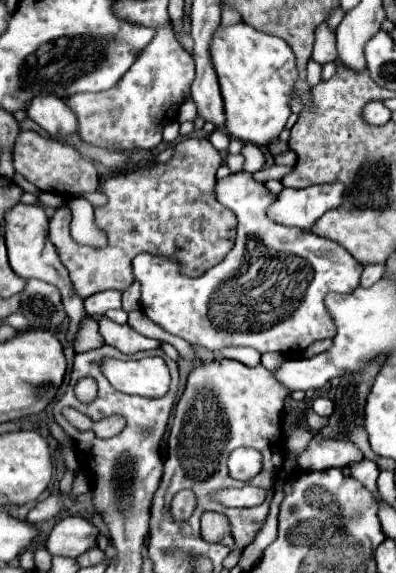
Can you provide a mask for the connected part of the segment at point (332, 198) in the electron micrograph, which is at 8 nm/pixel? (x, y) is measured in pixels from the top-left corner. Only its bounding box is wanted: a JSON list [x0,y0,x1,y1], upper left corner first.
[268,182,344,230]

